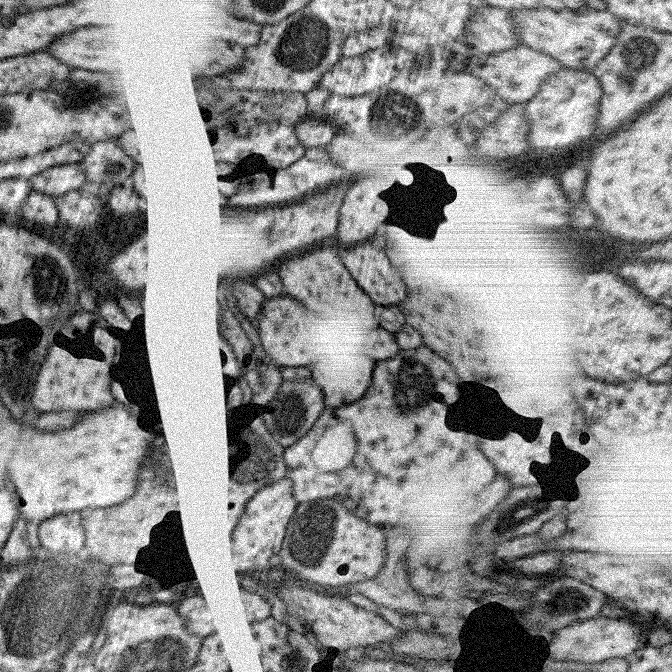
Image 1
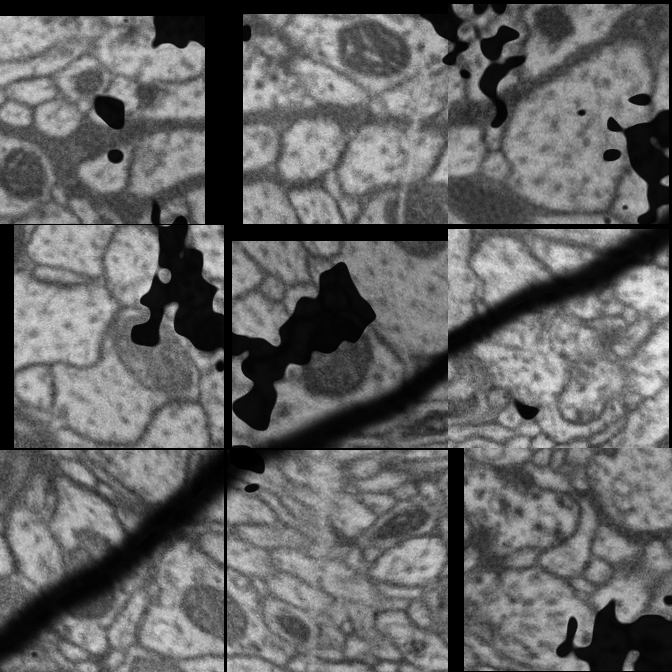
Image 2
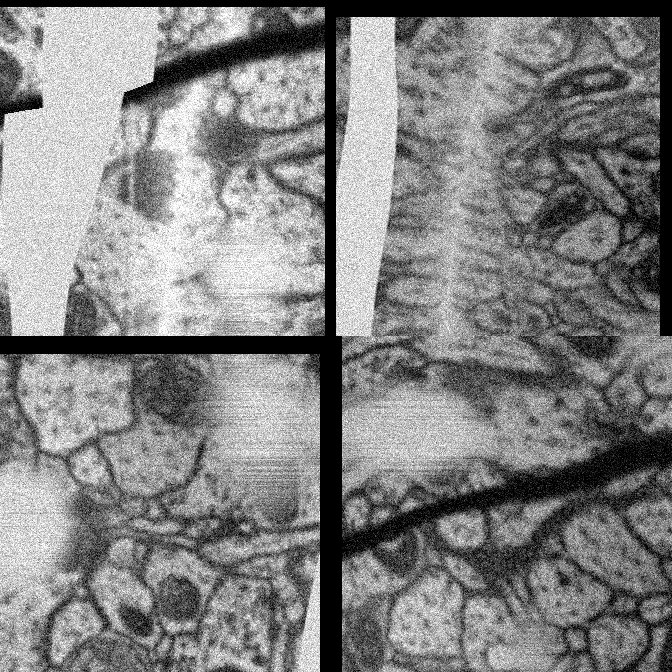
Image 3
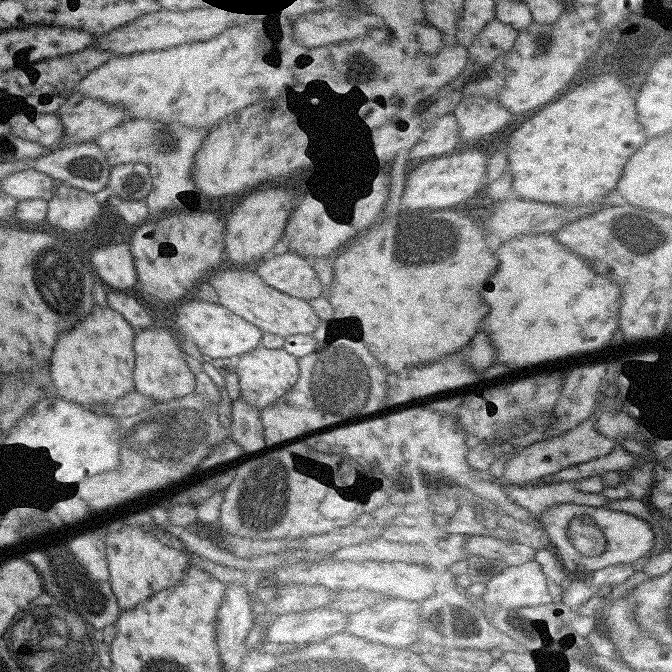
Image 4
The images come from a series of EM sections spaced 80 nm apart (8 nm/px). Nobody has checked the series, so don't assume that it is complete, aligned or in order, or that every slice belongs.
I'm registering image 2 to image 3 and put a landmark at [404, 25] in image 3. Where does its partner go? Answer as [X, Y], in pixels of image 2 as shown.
[343, 387]

